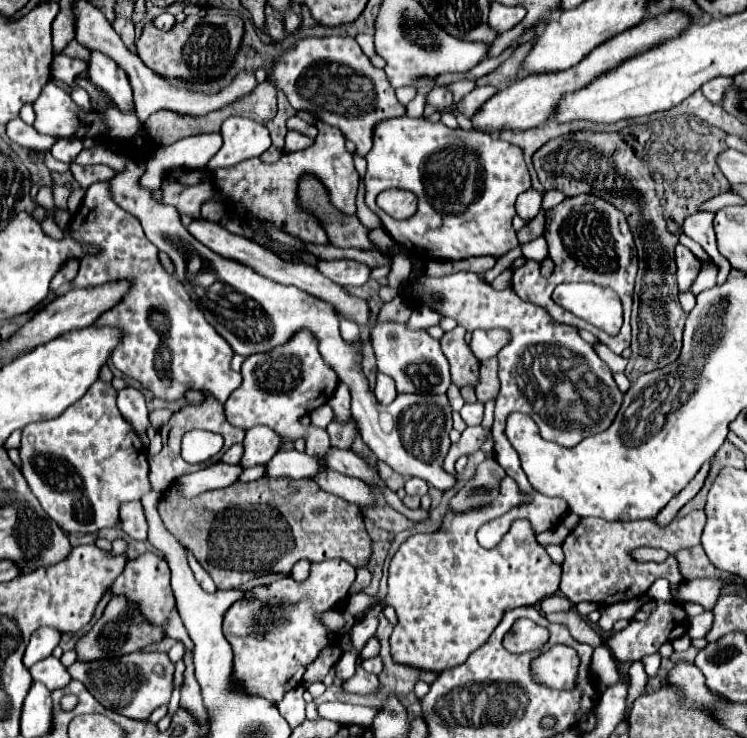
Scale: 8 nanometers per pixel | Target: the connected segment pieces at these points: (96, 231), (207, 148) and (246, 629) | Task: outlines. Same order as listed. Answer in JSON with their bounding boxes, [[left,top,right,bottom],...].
[[66,182,242,402],[144,132,222,203],[224,558,356,704]]

